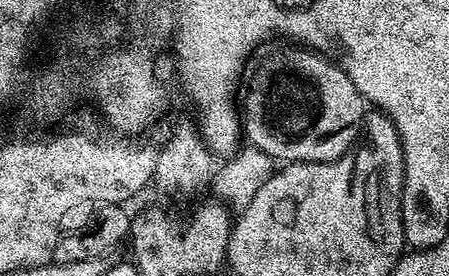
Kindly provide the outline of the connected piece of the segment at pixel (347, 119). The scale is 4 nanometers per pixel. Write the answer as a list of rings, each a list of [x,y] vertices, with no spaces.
[[[300,44],[281,45],[285,46],[270,45],[265,48],[270,50],[262,49],[261,58],[254,57],[244,71],[243,97],[239,102],[244,137],[255,149],[262,150],[269,158],[278,158],[281,164],[334,162],[357,141],[367,113],[366,100],[336,62]]]

